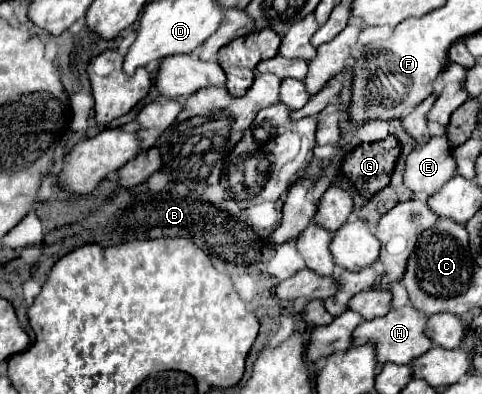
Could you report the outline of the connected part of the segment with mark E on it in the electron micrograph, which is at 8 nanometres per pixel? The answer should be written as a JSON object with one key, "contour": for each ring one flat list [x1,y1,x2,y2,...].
{"contour":[[435,136,407,156,403,182,411,192,423,192,427,196,439,192,443,184,455,176,455,160,451,158,451,146,447,136]]}

